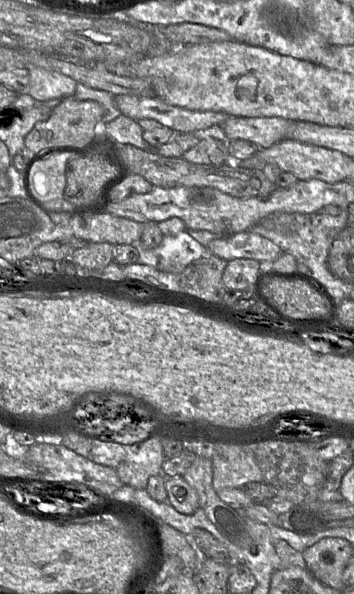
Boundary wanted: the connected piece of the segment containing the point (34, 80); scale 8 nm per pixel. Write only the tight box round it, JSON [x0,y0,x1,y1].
[28,67,77,102]

